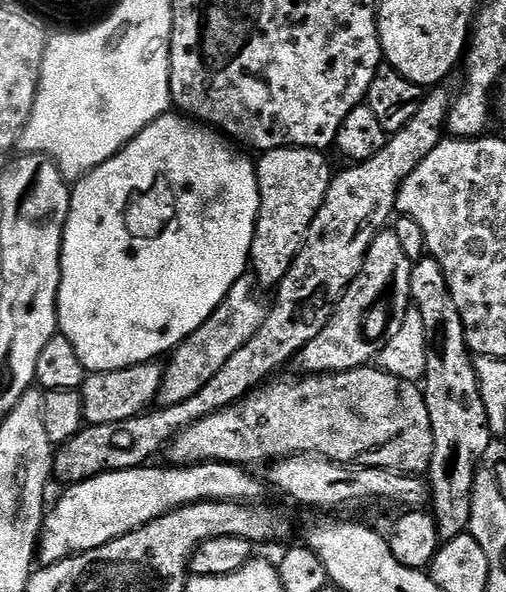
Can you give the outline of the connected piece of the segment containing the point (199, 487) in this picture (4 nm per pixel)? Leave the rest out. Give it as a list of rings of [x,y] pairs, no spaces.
[[[206,462],[188,466],[142,466],[126,472],[104,472],[90,480],[68,485],[57,505],[48,509],[41,526],[39,560],[42,565],[58,564],[79,552],[95,550],[115,538],[184,504],[198,504],[204,500],[235,500],[257,502],[262,499],[261,484],[248,476],[244,467],[236,464]]]

